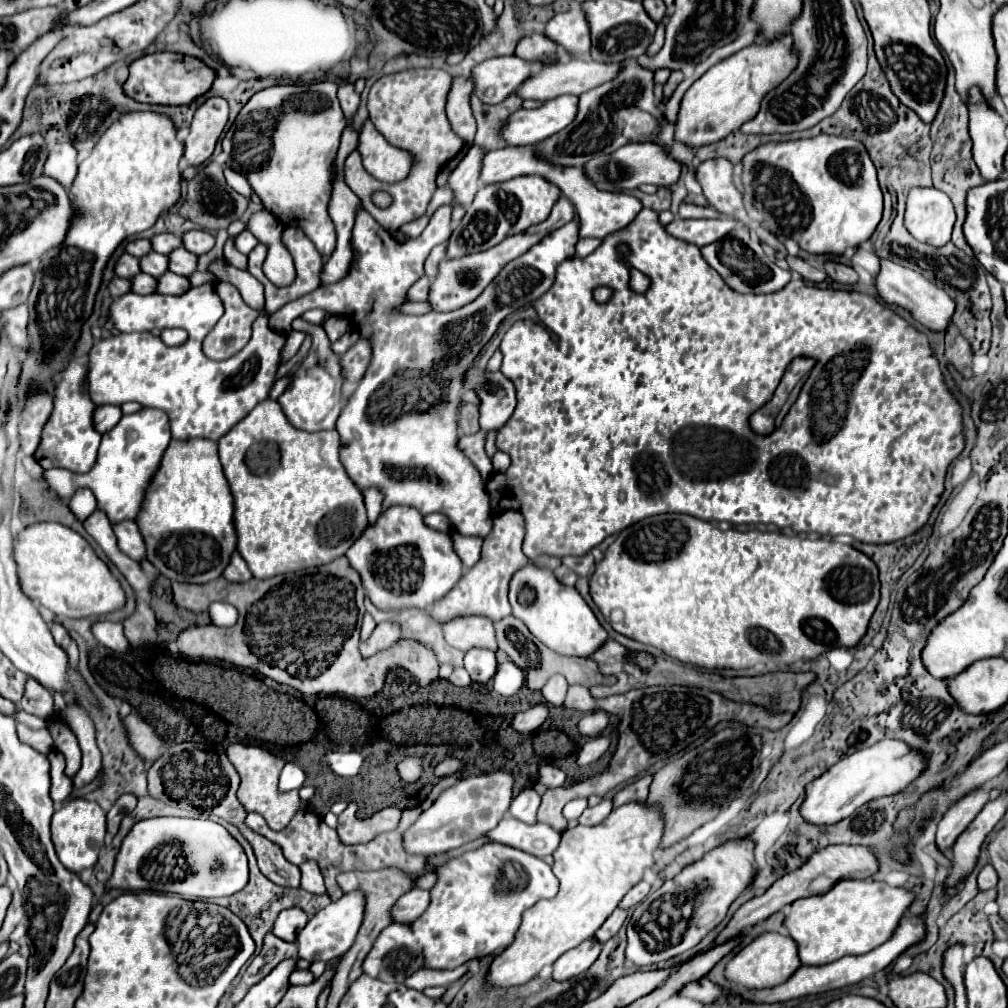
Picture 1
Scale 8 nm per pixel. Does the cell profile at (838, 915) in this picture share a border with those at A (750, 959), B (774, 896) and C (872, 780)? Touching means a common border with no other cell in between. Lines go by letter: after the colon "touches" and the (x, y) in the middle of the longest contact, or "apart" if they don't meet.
A: touches (797, 949)
B: touches (831, 888)
C: apart

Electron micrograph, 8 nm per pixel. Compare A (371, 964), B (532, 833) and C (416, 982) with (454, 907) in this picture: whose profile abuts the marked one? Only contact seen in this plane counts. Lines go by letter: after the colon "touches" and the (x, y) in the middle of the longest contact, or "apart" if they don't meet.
A: touches (420, 942)
B: touches (516, 848)
C: touches (446, 967)

